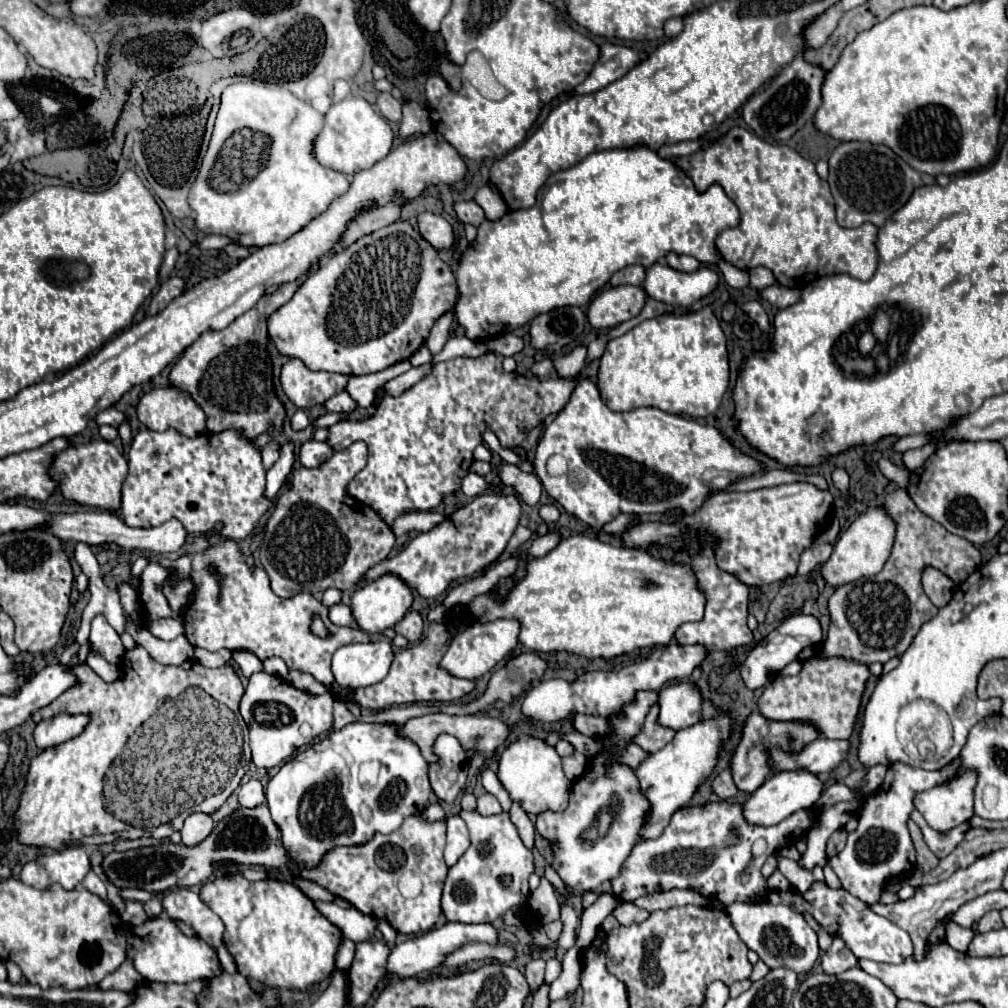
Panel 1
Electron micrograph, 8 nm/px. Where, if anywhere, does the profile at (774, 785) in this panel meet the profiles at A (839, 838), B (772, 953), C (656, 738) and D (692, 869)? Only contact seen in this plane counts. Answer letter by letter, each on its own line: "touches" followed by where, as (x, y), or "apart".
A: apart
B: apart
C: apart
D: touches (773, 824)

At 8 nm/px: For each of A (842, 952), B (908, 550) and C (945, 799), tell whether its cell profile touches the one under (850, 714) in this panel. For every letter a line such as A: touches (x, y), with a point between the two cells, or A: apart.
A: apart
B: touches (844, 658)
C: apart

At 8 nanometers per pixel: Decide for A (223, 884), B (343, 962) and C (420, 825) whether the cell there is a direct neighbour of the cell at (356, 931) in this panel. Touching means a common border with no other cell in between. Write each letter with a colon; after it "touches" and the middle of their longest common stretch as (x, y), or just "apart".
A: touches (328, 919)
B: touches (349, 939)
C: touches (363, 912)

